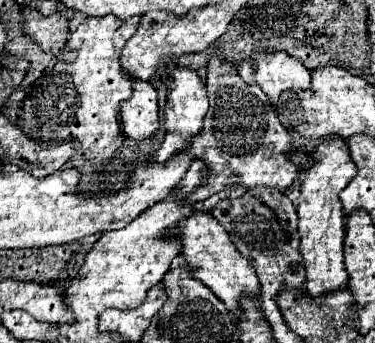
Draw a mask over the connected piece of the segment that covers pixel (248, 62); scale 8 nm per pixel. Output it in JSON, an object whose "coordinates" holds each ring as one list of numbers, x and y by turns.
{"coordinates":[[256,52,240,64,238,74,244,82,258,84,272,104,276,104,284,90,304,90,310,86,310,70,286,52]]}

